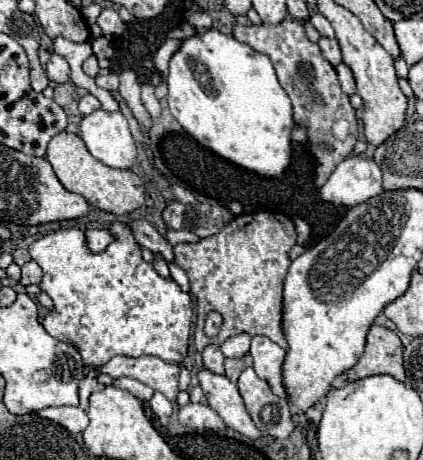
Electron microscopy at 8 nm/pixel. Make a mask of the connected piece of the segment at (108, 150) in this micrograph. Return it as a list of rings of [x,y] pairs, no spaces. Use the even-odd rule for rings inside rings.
[[[98,109],[92,115],[82,117],[80,137],[88,151],[108,167],[130,169],[136,163],[136,143],[128,129],[128,121],[120,111],[108,113]]]

